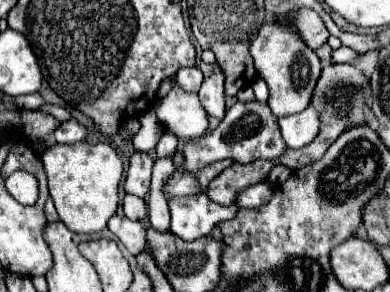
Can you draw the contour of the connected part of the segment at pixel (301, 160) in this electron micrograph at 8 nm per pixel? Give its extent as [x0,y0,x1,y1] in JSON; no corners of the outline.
[275,64,369,170]

